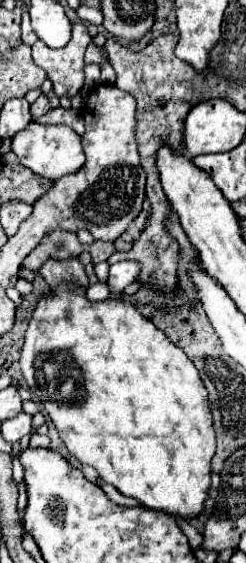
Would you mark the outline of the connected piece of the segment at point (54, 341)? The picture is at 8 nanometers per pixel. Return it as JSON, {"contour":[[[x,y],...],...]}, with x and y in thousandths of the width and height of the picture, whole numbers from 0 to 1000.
{"contour":[[[272,513],[207,520],[191,531],[167,531],[150,549],[134,552],[134,563],[118,570],[118,584],[102,595],[102,613],[85,620],[77,652],[126,691],[134,712],[167,719],[167,726],[215,748],[280,805],[305,808],[329,822],[370,826],[419,847],[427,858],[459,861],[492,879],[557,886],[598,904],[720,915],[728,922],[752,922],[752,925],[801,922],[825,911],[833,886],[850,883],[850,869],[858,869],[858,815],[874,808],[874,766],[866,766],[858,730],[841,719],[833,684],[809,670],[809,659],[776,645],[776,638],[711,609],[695,609],[663,595],[663,588],[646,588],[606,567],[589,567],[533,538],[467,535],[467,531],[411,535],[411,538],[362,538],[346,528],[346,513],[337,517],[313,513],[305,520],[272,520]]]}

